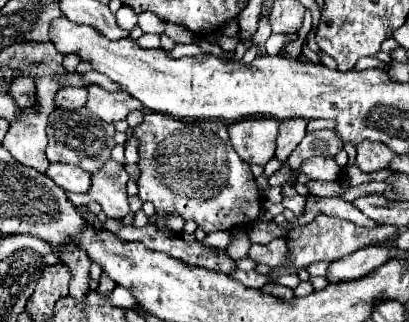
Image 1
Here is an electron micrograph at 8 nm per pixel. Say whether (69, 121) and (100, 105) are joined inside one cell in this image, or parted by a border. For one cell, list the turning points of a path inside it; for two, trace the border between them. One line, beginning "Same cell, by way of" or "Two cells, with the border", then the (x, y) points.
Two cells, with the border (85, 107), (88, 112), (91, 112), (91, 115), (96, 115), (99, 119), (105, 120), (107, 123), (114, 125)

